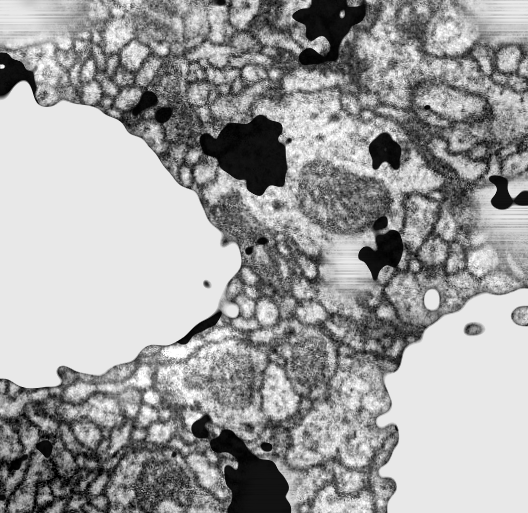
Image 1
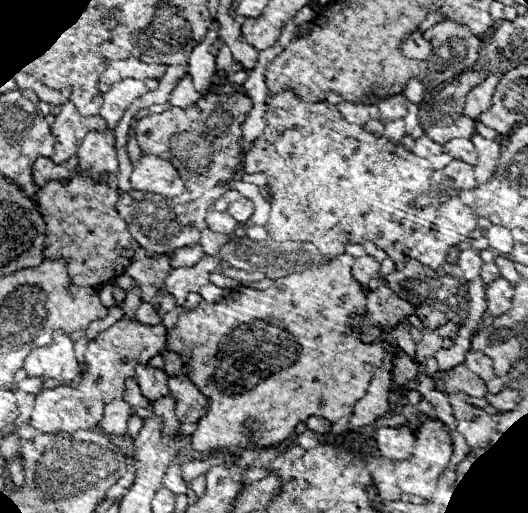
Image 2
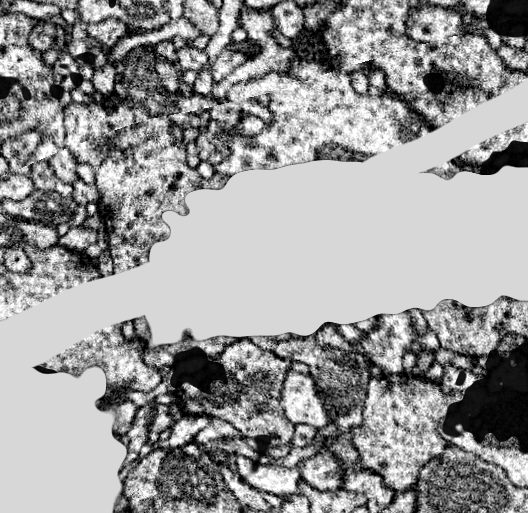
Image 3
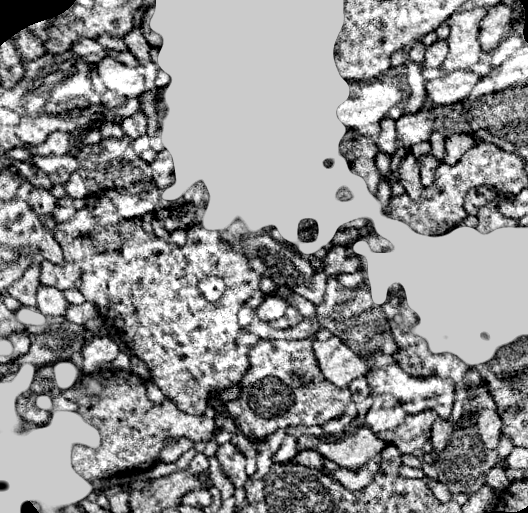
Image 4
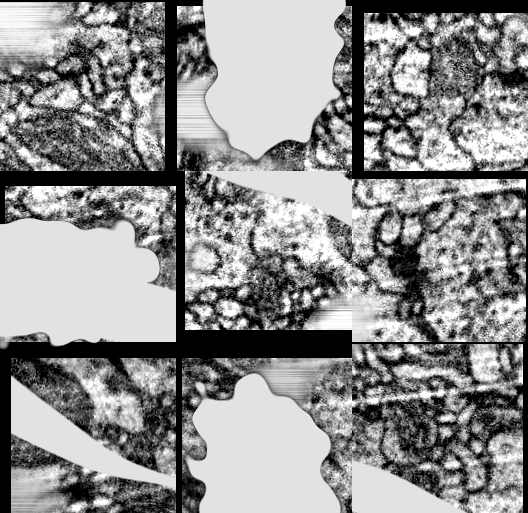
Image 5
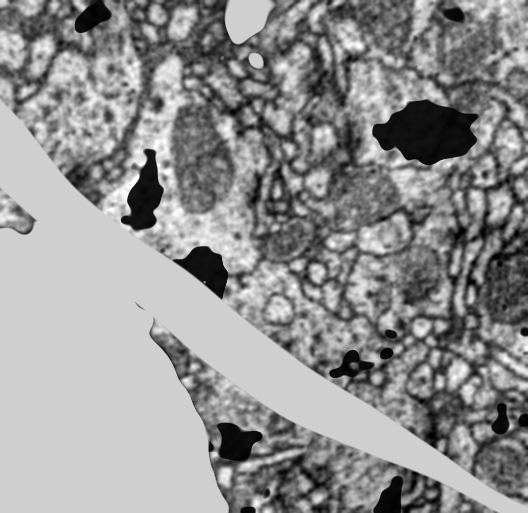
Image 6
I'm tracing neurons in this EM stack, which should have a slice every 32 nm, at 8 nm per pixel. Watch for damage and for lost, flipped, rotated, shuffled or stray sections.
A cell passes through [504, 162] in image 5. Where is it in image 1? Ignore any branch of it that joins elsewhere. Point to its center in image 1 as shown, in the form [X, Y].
[361, 411]

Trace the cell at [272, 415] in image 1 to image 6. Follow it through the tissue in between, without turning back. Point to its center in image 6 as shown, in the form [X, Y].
[390, 235]

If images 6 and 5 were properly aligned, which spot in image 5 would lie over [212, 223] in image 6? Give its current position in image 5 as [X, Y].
[318, 224]

